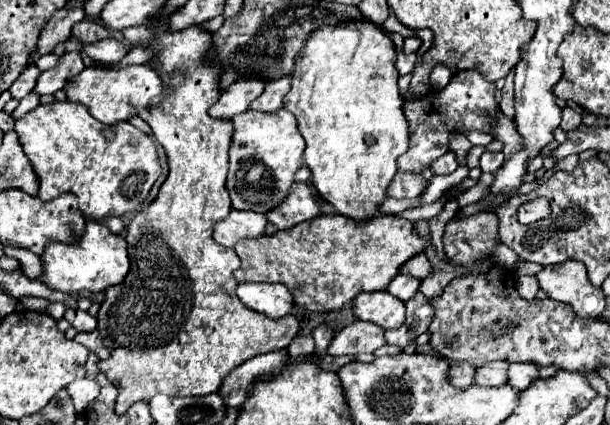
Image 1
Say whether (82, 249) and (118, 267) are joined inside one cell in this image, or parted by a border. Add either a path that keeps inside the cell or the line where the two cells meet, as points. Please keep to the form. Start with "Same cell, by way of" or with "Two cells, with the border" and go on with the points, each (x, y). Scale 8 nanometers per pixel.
Same cell, by way of (85, 258)

